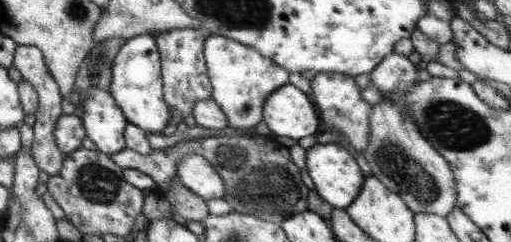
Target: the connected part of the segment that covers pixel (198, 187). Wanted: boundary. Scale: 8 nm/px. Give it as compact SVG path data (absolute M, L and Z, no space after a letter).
M192 151L178 161L178 180L205 202L223 199L223 178L199 152Z

